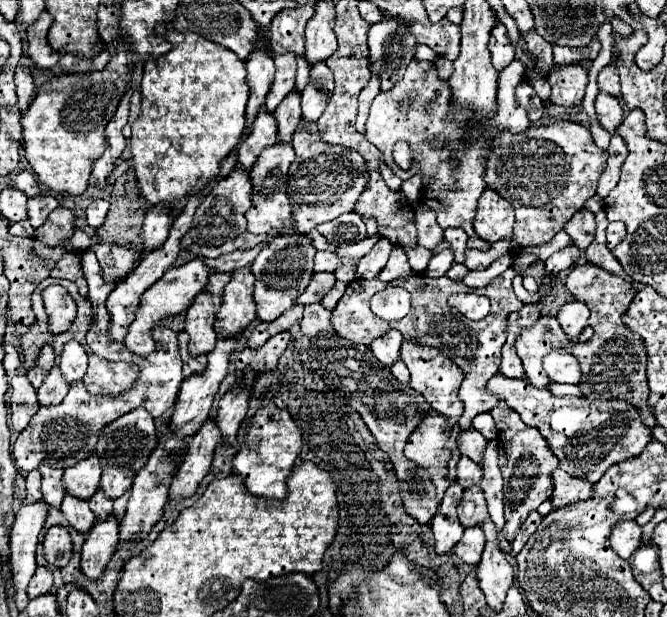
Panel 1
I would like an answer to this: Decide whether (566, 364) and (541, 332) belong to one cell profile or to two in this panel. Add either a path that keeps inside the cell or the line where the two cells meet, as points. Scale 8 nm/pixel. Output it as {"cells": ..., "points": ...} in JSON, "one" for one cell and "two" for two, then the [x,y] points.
{"cells":"two","points":[[552,382],[549,376],[547,376],[546,370],[543,368],[543,358],[546,357],[548,353],[551,353],[551,350],[568,349]]}

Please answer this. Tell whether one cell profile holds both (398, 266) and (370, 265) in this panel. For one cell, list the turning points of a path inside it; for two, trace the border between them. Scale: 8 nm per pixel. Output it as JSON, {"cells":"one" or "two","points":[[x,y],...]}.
{"cells":"two","points":[[377,277],[378,273],[387,265],[391,252],[397,249]]}

